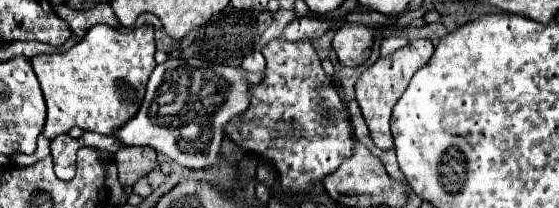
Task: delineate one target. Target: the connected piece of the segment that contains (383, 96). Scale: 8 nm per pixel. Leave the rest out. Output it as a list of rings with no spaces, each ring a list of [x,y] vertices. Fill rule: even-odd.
[[[412,40],[408,42],[404,48],[396,50],[394,54],[386,56],[386,58],[378,58],[370,68],[366,68],[362,72],[362,76],[358,78],[354,90],[356,90],[356,100],[358,100],[358,106],[364,114],[364,120],[370,128],[370,136],[374,140],[374,144],[382,150],[388,150],[392,148],[392,134],[390,134],[390,114],[392,114],[392,108],[394,104],[398,102],[398,98],[404,94],[410,78],[414,76],[416,70],[420,70],[432,56],[432,50],[434,50],[434,44],[430,40]]]

